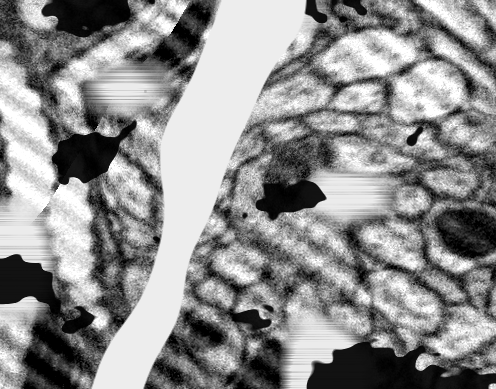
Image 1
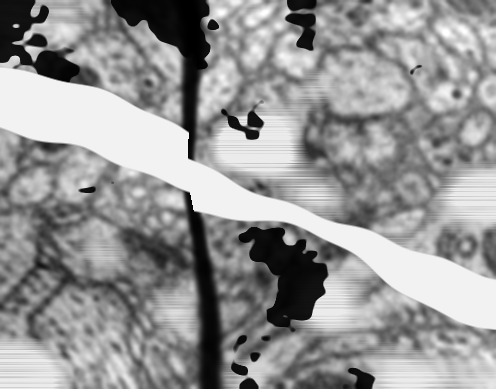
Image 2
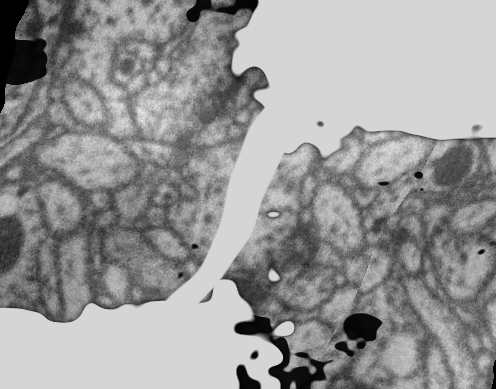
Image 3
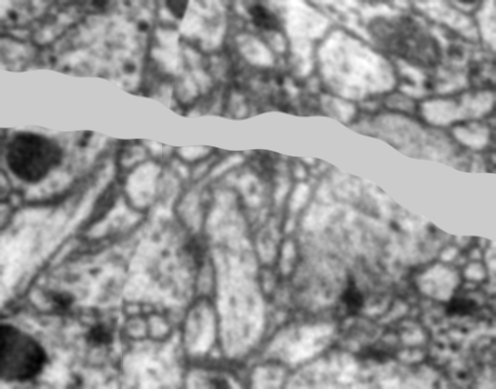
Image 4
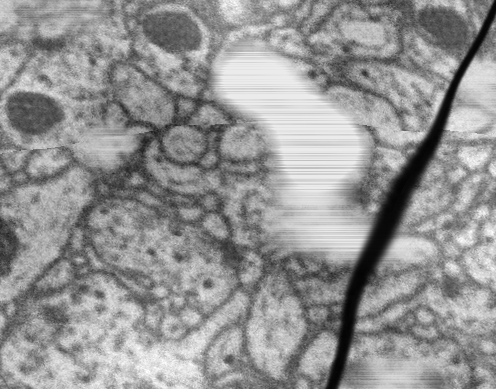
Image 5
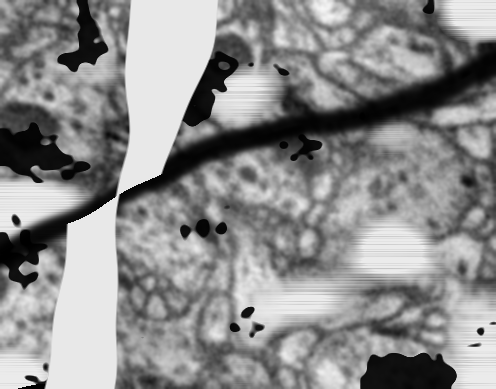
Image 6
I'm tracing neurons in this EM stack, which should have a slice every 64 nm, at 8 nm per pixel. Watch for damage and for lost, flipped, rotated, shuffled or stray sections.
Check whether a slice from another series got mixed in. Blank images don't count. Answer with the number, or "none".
1

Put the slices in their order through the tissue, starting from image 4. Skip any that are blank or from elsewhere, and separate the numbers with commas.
4, 6, 5, 3, 2

